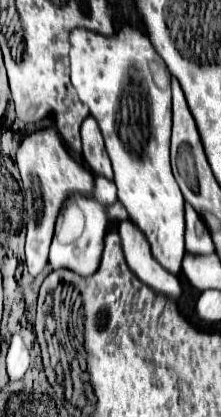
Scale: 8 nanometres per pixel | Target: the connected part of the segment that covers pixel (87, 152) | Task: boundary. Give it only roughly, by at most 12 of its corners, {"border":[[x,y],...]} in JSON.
{"border":[[95,119],[81,125],[83,159],[95,175],[113,179]]}

